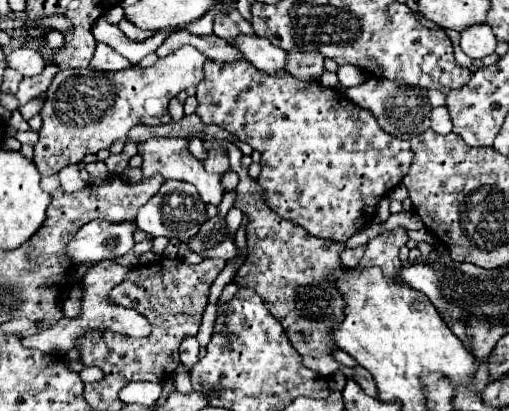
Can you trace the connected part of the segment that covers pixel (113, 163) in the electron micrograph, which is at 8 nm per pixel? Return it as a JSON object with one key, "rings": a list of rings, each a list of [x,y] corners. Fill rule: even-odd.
{"rings":[[[127,143],[125,149],[116,155],[109,155],[104,161],[109,173],[123,173],[123,169],[127,169],[129,159],[137,153],[137,143]]]}

